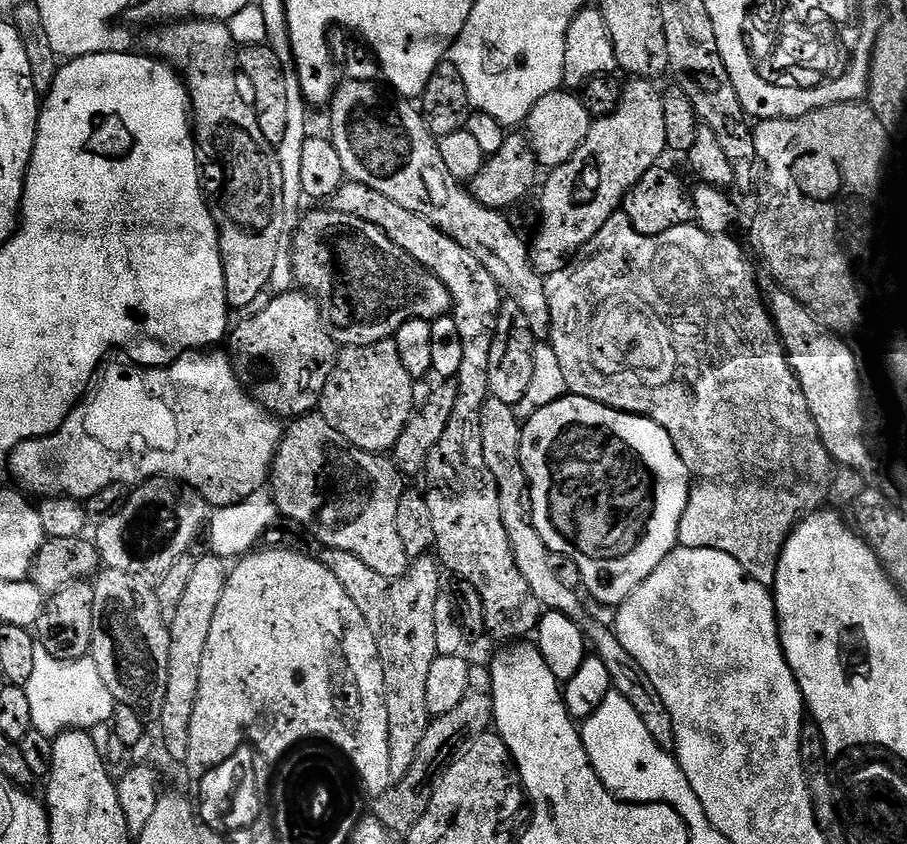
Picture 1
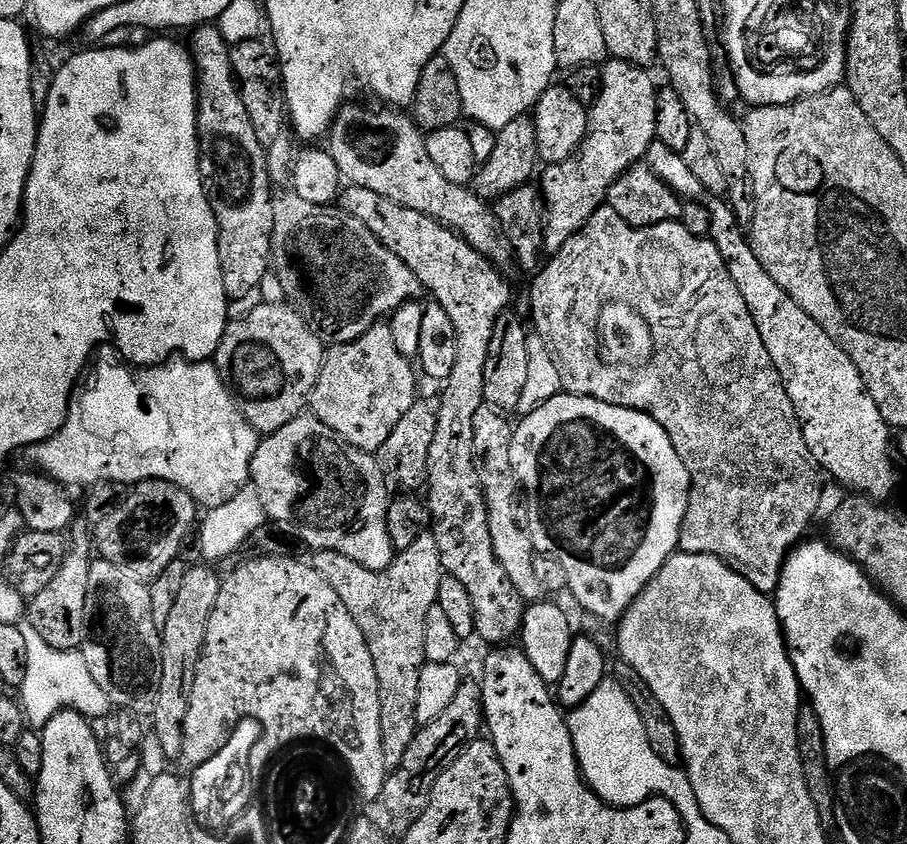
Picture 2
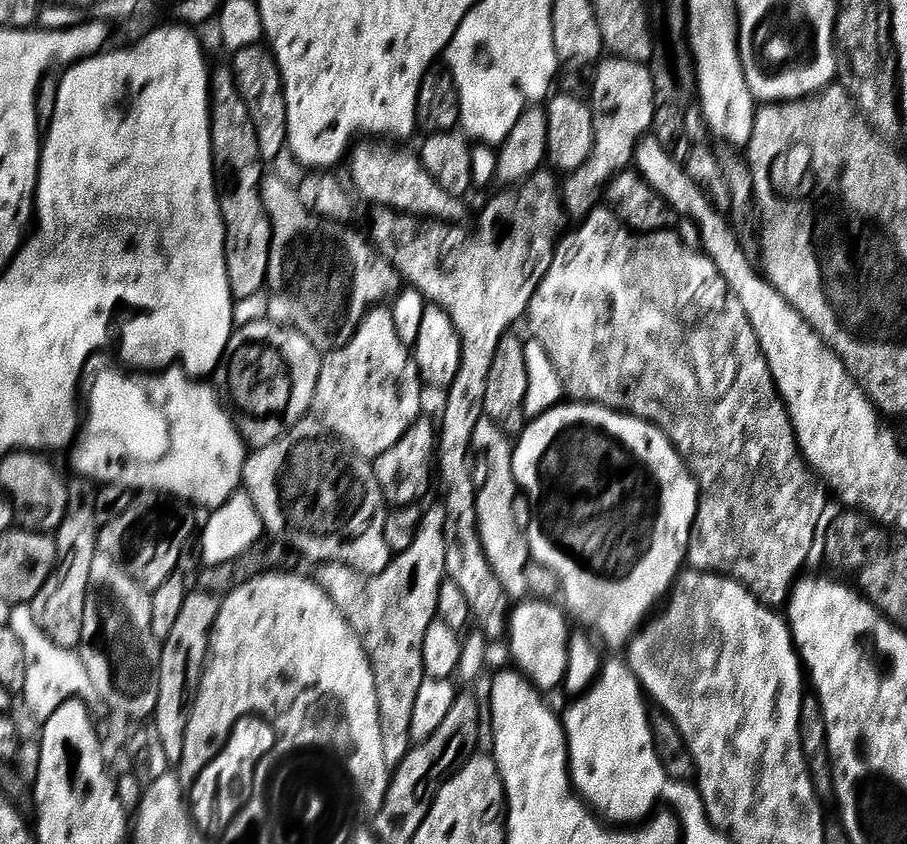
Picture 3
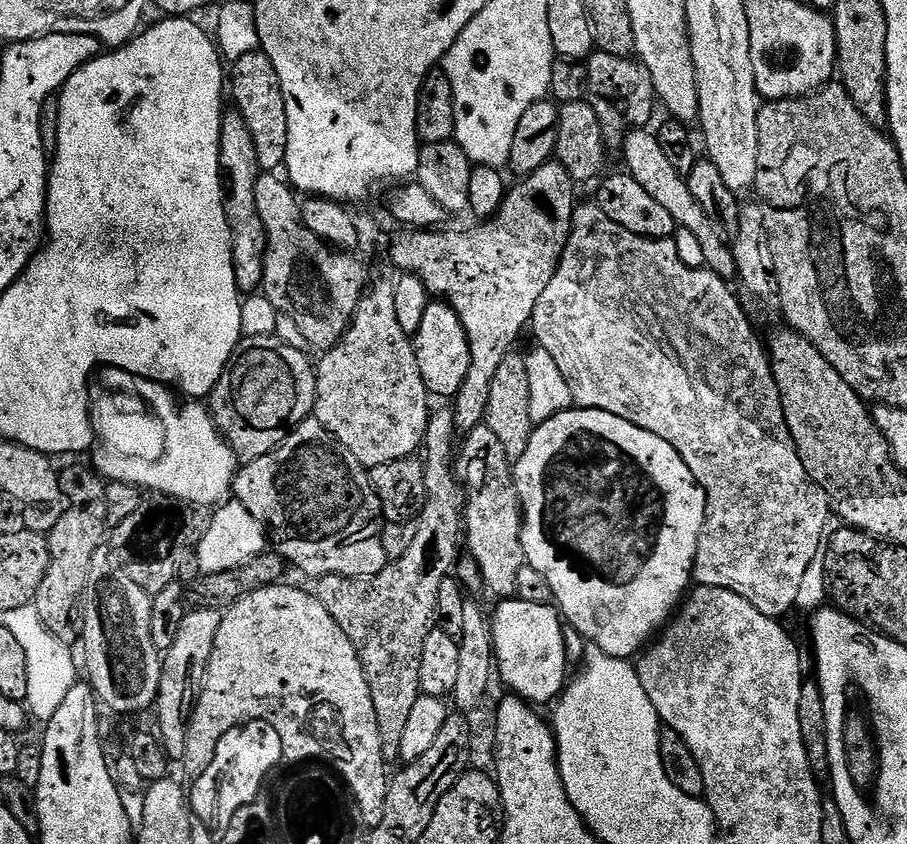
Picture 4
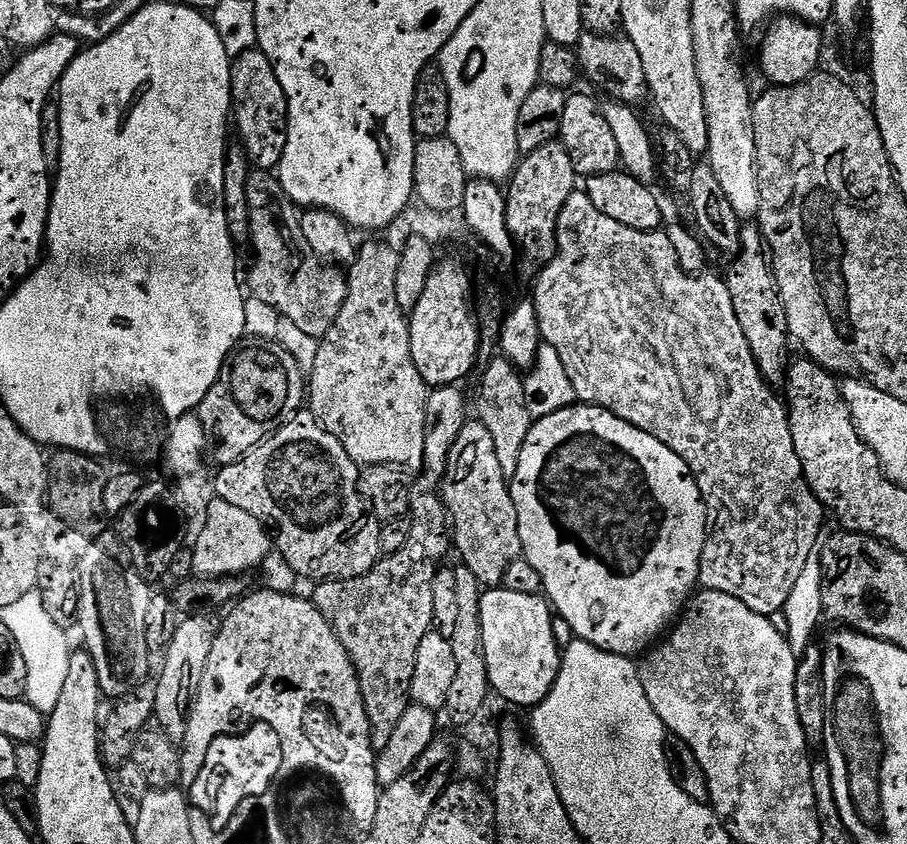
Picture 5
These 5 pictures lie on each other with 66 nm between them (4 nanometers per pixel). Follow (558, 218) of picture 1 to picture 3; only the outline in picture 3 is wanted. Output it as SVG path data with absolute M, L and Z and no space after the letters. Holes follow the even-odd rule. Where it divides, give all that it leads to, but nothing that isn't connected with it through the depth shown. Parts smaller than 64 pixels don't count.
M609 55L595 65L596 81L592 84L590 107L594 118L594 146L590 158L576 172L567 173L562 184L562 199L569 217L583 218L597 207L599 198L609 180L613 180L633 163L636 147L649 135L658 107L656 80L647 63L638 60L621 60Z

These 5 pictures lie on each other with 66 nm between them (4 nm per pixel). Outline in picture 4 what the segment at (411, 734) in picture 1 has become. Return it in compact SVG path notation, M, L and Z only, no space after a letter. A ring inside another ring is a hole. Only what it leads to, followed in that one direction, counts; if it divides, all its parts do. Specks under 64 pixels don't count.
M433 407L431 411L428 413L428 425L426 426L426 430L424 431L424 442L422 445L422 453L424 452L424 456L422 455L422 463L424 465L424 481L423 481L423 487L422 487L422 500L424 496L424 509L421 510L420 512L420 521L417 522L417 524L414 524L414 531L412 533L412 541L410 542L410 546L406 550L406 554L402 554L401 556L395 557L391 562L385 564L384 569L381 570L378 574L374 574L373 576L343 576L343 575L324 575L319 577L315 581L316 588L314 587L314 595L316 595L319 600L322 602L322 606L326 606L326 610L330 610L330 614L334 618L334 622L338 622L338 626L342 626L342 634L346 634L350 638L350 642L354 646L354 650L358 654L358 658L362 662L362 670L366 674L366 682L370 686L370 698L374 702L374 714L378 718L378 734L380 735L380 740L384 744L384 751L385 753L392 754L399 749L400 746L400 738L402 736L402 730L406 728L406 718L410 716L410 710L414 706L414 702L416 701L417 697L419 697L422 693L420 691L420 659L422 658L422 642L426 638L426 634L428 633L429 628L433 627L434 624L434 617L436 615L436 586L438 583L438 575L436 576L436 564L448 564L451 565L453 561L457 559L456 556L456 531L459 533L462 528L462 500L461 497L458 495L458 490L456 494L456 480L454 477L452 477L452 435L456 434L457 435L458 429L455 423L455 417L454 417L454 412L451 407L448 408L436 408Z

